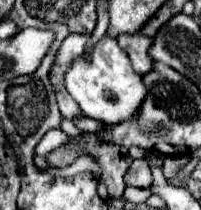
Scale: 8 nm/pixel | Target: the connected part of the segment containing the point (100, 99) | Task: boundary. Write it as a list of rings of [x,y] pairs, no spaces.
[[[107,36],[95,46],[91,62],[87,62],[85,56],[73,62],[73,66],[65,74],[65,86],[75,102],[81,106],[85,116],[105,124],[121,124],[125,120],[131,120],[141,110],[141,104],[147,96],[143,78],[133,72],[129,56],[117,44],[117,40],[111,40]]]

